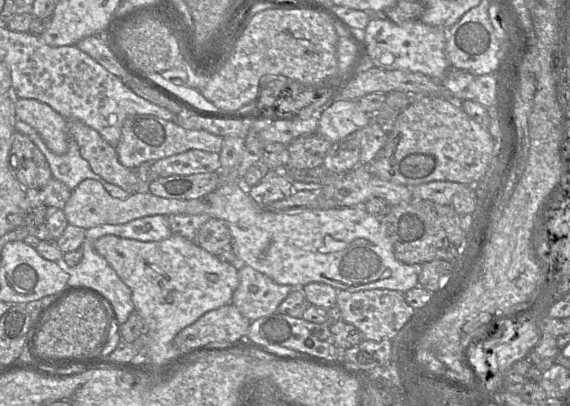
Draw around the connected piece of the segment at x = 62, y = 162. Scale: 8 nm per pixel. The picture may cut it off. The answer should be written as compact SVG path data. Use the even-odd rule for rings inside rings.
M17 119L16 131L27 135L46 158L52 176L64 183L71 191L85 179L99 181L104 189L114 198L125 200L130 194L117 185L105 181L93 172L88 161L82 158L77 142L69 137L67 152L63 155L53 153L45 144L41 136L27 123Z

